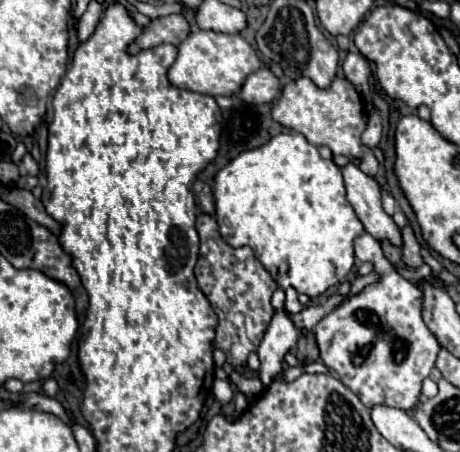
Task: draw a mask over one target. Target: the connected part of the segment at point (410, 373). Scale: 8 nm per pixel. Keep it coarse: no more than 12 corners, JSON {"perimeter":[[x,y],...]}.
{"perimeter":[[371,234],[379,282],[315,326],[321,360],[367,408],[405,412],[439,342]]}

